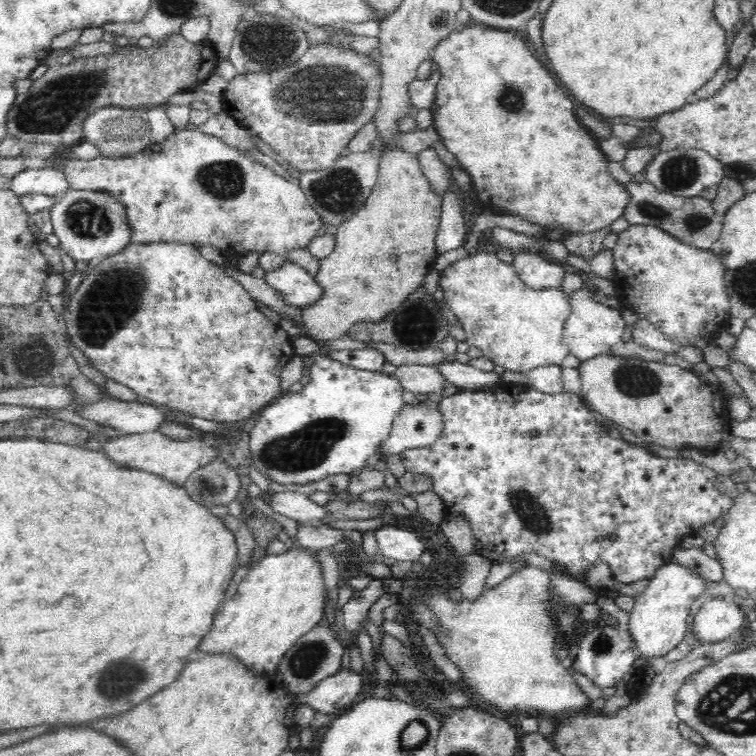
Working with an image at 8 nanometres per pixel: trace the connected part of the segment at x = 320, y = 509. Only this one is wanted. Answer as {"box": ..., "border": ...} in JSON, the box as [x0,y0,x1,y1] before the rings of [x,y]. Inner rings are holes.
{"box":[265,491,328,523],"border":[[[284,491],[269,494],[265,498],[274,512],[283,514],[298,522],[306,523],[309,520],[326,518],[328,509],[324,505],[312,502],[310,497],[300,492]]]}

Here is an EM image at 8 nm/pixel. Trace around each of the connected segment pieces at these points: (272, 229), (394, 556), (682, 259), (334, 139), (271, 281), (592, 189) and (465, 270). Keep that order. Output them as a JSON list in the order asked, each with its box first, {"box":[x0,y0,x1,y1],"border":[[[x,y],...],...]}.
[{"box":[62,130,323,256],"border":[[[175,130],[166,140],[160,143],[152,143],[140,152],[133,155],[112,157],[107,155],[100,155],[91,160],[82,159],[68,159],[62,168],[68,181],[69,188],[72,190],[98,190],[110,193],[118,202],[125,206],[127,213],[127,221],[131,229],[132,243],[151,243],[151,242],[179,242],[184,244],[193,244],[195,246],[210,245],[223,250],[234,250],[234,252],[257,252],[259,255],[270,252],[273,254],[285,256],[295,248],[304,248],[316,236],[316,232],[323,225],[320,215],[311,207],[308,199],[304,196],[301,188],[284,179],[281,175],[275,173],[262,163],[252,160],[238,148],[228,146],[223,140],[217,136],[204,134],[198,130]]]},{"box":[374,525,425,563],"border":[[[382,525],[374,530],[379,554],[389,563],[411,560],[416,561],[425,551],[423,540],[416,533],[392,525]]]},{"box":[614,225,728,346],"border":[[[630,225],[619,232],[614,258],[614,287],[616,296],[624,309],[630,309],[640,320],[650,321],[660,329],[670,341],[680,342],[683,346],[694,344],[697,340],[713,342],[715,334],[728,328],[728,293],[725,290],[725,267],[720,258],[712,251],[702,250],[674,238],[665,230],[650,225]]]},{"box":[222,43,381,173],"border":[[[335,43],[311,45],[294,65],[272,72],[236,75],[222,93],[223,111],[240,126],[250,130],[301,173],[332,166],[356,132],[372,122],[380,104],[381,70],[369,55]]]},{"box":[263,260,325,308],"border":[[[288,260],[277,270],[266,272],[263,280],[272,289],[278,290],[287,304],[300,308],[315,305],[325,292],[314,275]]]},{"box":[430,23,629,235],"border":[[[483,23],[465,25],[460,30],[450,33],[443,41],[440,41],[440,44],[433,48],[430,60],[434,67],[439,68],[441,74],[438,84],[436,84],[436,100],[430,108],[433,117],[432,127],[438,131],[446,148],[452,152],[458,163],[463,166],[461,170],[464,170],[471,178],[472,192],[475,194],[478,203],[485,206],[486,209],[490,208],[490,210],[502,211],[505,214],[521,216],[541,227],[560,226],[572,235],[602,230],[610,226],[614,220],[623,216],[629,201],[629,192],[625,188],[625,184],[616,181],[610,175],[607,157],[602,154],[597,146],[597,138],[592,135],[588,127],[585,128],[578,121],[575,115],[575,102],[572,102],[572,98],[568,98],[567,91],[556,82],[552,72],[540,65],[541,63],[537,60],[536,54],[523,33],[497,29]]]},{"box":[439,249,572,374],"border":[[[474,249],[469,257],[454,262],[441,272],[439,284],[444,293],[445,306],[456,315],[457,321],[466,331],[466,342],[480,348],[483,356],[495,365],[503,366],[514,374],[521,374],[539,366],[560,365],[564,357],[570,354],[569,346],[563,342],[563,330],[572,307],[561,288],[533,290],[521,282],[516,270],[501,262],[495,253]]]}]

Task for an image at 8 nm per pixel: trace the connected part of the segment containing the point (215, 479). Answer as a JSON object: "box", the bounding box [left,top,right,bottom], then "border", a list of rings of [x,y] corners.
{"box":[183,459,240,506],"border":[[[216,459],[195,470],[183,487],[202,506],[228,505],[240,492],[240,475],[226,462]]]}

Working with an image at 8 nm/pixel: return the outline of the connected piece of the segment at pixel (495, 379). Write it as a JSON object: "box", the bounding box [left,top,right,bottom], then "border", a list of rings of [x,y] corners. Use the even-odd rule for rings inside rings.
{"box":[436,361,503,391],"border":[[[458,361],[438,364],[436,369],[442,373],[447,382],[456,385],[460,390],[488,391],[489,388],[494,388],[496,384],[503,382],[501,376],[494,371],[485,372],[472,367],[468,363],[463,364]]]}

